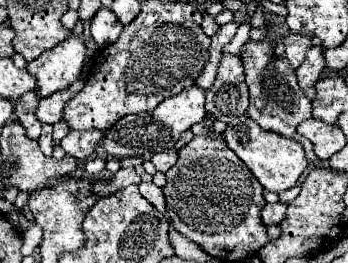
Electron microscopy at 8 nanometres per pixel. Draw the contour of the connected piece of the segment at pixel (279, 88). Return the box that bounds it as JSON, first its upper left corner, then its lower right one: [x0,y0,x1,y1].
[241,39,319,165]

